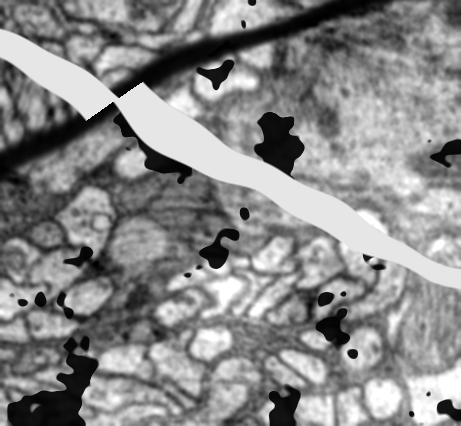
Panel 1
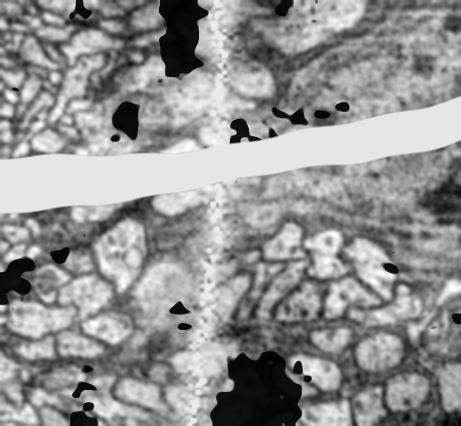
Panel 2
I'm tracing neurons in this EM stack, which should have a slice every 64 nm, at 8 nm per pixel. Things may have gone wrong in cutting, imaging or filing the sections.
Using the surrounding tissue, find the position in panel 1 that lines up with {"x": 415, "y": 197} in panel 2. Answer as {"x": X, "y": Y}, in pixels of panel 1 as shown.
{"x": 408, "y": 163}

